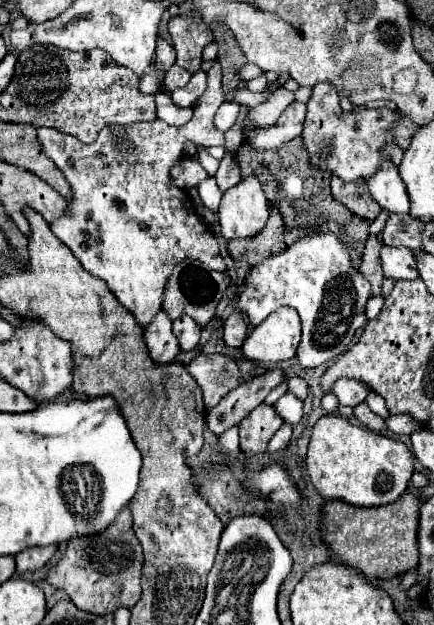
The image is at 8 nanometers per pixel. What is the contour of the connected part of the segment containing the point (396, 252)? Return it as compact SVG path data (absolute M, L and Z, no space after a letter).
M382 247L380 267L386 279L418 279L414 253L406 247Z

